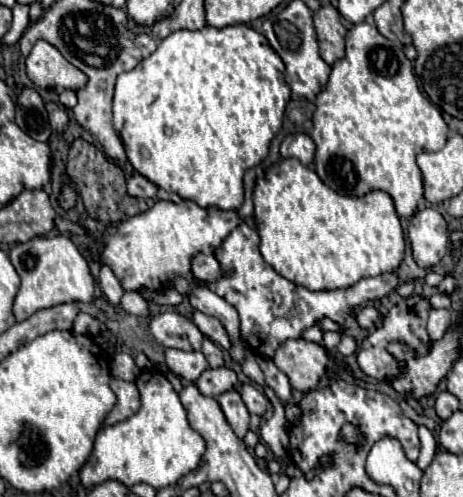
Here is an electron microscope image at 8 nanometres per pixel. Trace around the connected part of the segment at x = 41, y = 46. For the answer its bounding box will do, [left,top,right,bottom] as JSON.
[26,40,88,94]

